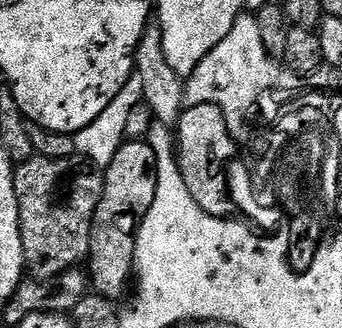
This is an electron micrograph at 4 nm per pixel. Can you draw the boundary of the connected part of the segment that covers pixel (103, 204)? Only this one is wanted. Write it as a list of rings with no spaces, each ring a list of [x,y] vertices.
[[[124,141],[110,165],[103,168],[102,174],[104,192],[94,213],[86,271],[95,294],[119,301],[127,291],[129,294],[134,279],[136,233],[150,205],[154,205],[154,189],[158,189],[154,149],[147,141]]]

